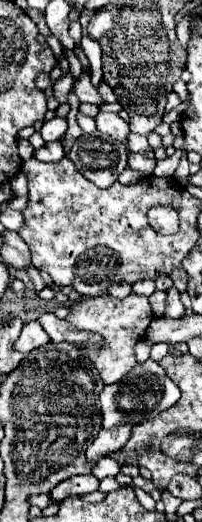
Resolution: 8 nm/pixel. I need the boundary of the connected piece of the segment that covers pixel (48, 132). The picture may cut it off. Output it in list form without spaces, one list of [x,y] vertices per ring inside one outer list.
[[[56,116],[56,118],[52,118],[50,122],[46,122],[46,124],[42,126],[40,136],[44,138],[44,142],[54,142],[54,140],[60,140],[60,138],[64,136],[66,128],[68,128],[66,118],[58,118],[58,116]]]

